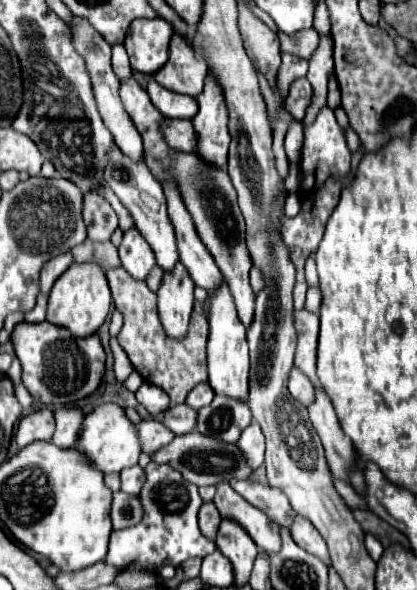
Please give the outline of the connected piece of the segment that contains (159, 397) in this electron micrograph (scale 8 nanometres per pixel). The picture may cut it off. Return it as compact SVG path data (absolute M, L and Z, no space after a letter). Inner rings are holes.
M143 383L139 389L137 389L137 401L155 417L155 415L159 415L159 413L163 413L167 407L169 407L169 397L167 397L167 393L161 389L161 387L157 387L157 385L153 385L153 383Z

